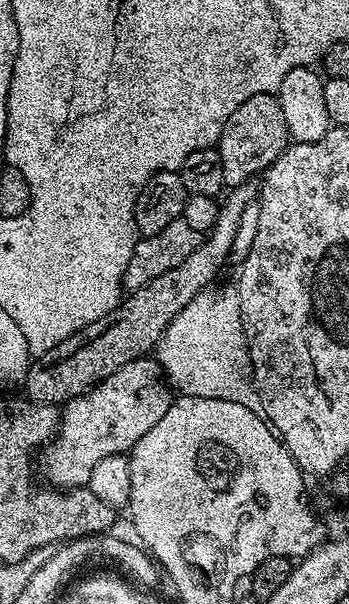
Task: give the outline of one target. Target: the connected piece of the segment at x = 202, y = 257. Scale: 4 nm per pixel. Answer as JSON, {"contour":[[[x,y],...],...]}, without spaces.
{"contour":[[[257,180],[233,186],[221,198],[216,223],[201,238],[192,255],[184,259],[184,263],[176,263],[172,271],[164,271],[164,275],[156,275],[156,279],[152,279],[144,287],[127,292],[108,315],[96,319],[96,323],[88,323],[88,327],[76,331],[47,353],[38,353],[26,372],[25,396],[39,405],[62,407],[67,401],[108,379],[108,375],[112,375],[129,361],[147,356],[157,346],[172,319],[176,319],[176,315],[180,315],[180,311],[184,311],[184,307],[188,307],[188,303],[192,303],[192,299],[196,299],[196,295],[209,286],[206,284],[228,265],[232,239],[236,239],[236,231],[240,227],[240,215],[244,215],[259,192]]]}

